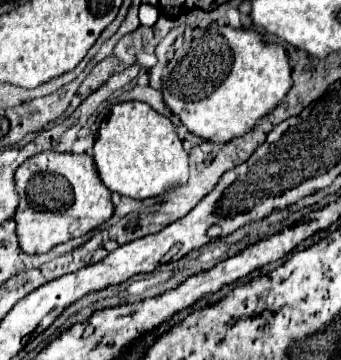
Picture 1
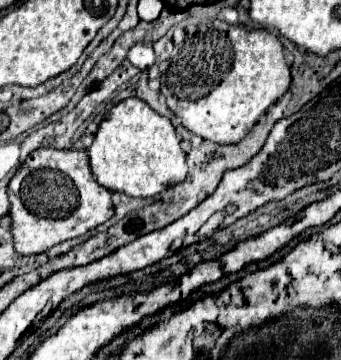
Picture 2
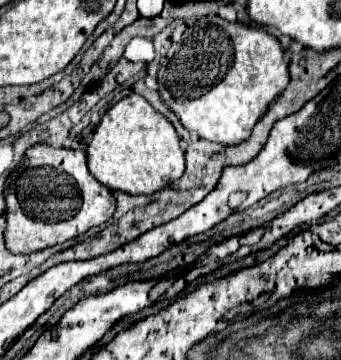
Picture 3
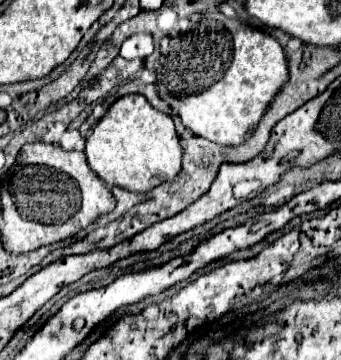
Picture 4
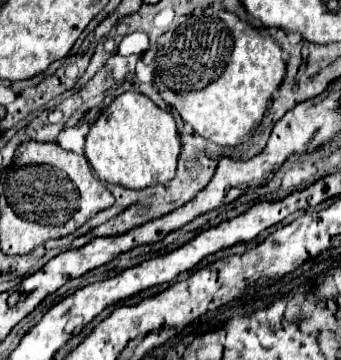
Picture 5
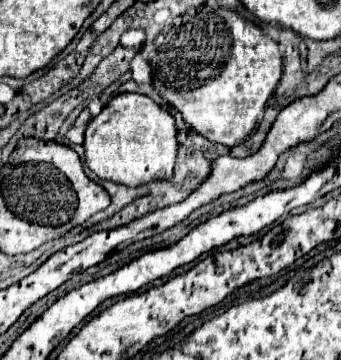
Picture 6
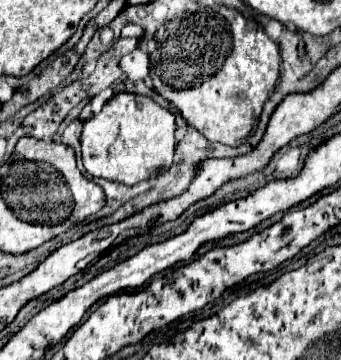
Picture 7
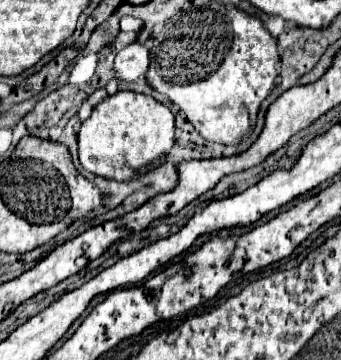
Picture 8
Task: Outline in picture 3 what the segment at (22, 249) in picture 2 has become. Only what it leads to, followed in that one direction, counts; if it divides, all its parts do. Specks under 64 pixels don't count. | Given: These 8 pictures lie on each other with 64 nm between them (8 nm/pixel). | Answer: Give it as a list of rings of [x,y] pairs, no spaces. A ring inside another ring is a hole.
[[[36,144],[8,176],[6,186],[6,246],[14,254],[32,254],[72,240],[94,226],[106,224],[116,210],[112,192],[88,170],[84,150]]]

